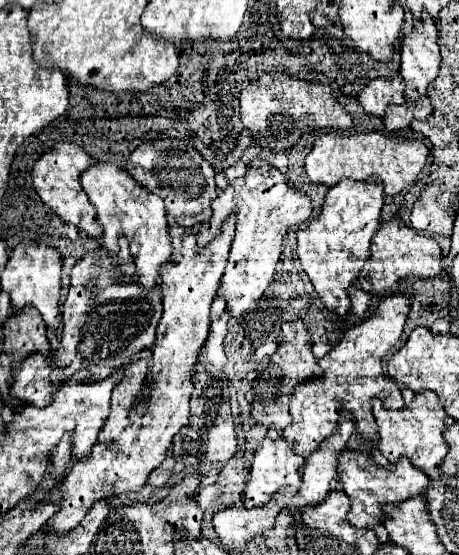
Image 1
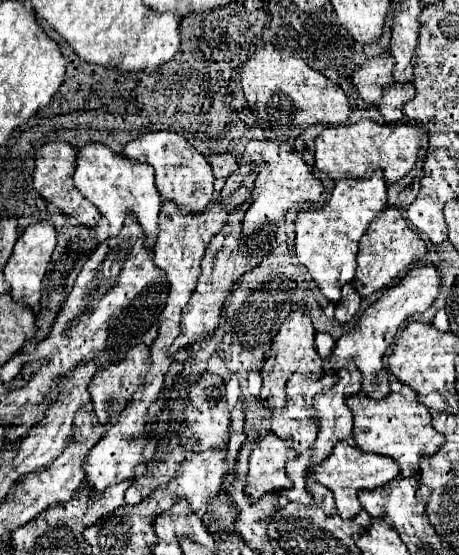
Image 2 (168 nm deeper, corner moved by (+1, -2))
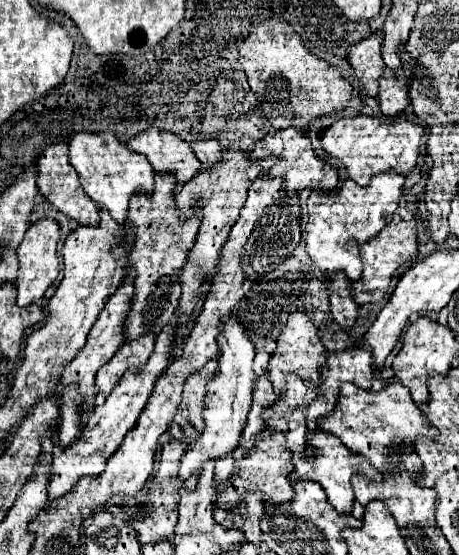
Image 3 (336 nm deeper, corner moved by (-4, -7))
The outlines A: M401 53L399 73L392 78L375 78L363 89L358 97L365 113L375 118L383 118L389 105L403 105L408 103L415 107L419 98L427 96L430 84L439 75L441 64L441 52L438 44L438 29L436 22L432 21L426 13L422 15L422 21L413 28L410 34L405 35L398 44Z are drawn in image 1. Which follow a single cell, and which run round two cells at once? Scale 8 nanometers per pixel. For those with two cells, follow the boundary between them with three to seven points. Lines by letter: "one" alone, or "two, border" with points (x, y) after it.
A: two, border (399, 72), (404, 85), (406, 102)

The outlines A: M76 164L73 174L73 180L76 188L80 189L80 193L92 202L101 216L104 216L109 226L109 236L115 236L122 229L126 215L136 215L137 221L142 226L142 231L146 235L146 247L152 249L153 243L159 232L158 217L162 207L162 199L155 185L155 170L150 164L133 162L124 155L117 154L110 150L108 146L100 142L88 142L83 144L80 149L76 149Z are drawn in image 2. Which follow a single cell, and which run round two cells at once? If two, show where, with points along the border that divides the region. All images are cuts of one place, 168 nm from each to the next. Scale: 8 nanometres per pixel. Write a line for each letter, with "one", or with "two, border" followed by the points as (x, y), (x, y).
A: one

